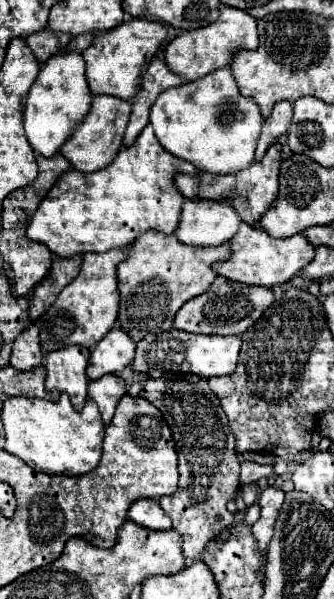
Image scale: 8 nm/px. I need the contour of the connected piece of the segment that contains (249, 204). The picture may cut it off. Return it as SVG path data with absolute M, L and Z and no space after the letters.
M274 144L268 148L266 156L262 162L254 162L250 168L238 172L238 174L228 174L228 176L214 176L208 172L198 172L196 176L186 176L178 174L176 176L176 186L184 198L196 200L196 198L210 198L210 200L228 200L234 210L240 214L242 222L256 226L260 216L270 208L270 204L278 196L278 174L280 174L280 146Z

